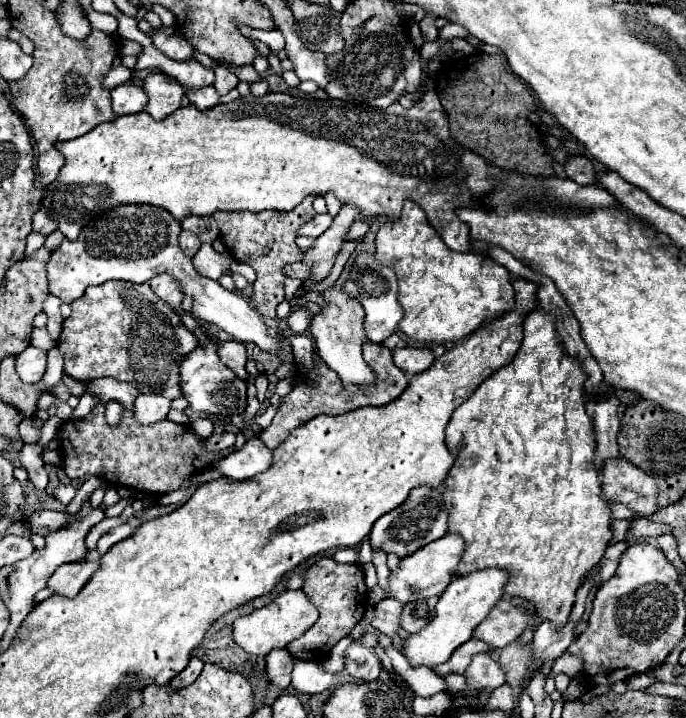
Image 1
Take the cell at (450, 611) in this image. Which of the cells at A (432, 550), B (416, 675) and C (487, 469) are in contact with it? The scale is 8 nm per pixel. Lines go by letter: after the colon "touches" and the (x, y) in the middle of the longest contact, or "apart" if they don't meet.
A: touches (448, 585)
B: touches (415, 666)
C: touches (491, 567)

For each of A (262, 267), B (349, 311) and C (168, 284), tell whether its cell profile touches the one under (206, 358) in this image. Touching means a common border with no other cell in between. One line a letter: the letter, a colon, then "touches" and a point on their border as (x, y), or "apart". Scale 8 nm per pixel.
A: apart
B: apart
C: apart

